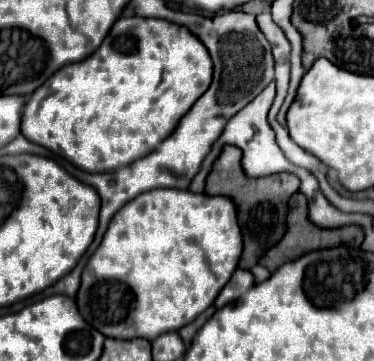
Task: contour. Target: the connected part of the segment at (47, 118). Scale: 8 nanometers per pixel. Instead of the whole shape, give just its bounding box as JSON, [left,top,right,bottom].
[20,17,212,173]

